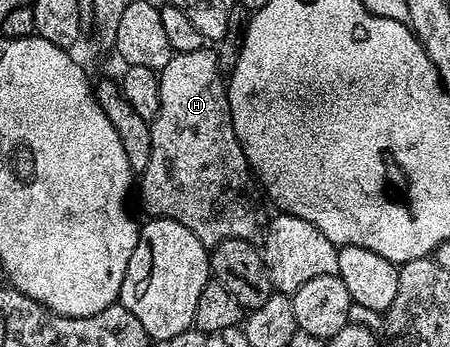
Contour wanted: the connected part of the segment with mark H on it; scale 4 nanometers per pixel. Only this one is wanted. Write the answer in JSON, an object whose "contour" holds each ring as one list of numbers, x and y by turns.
{"contour":[[205,45,194,49,194,53,173,54,172,60,159,72,159,77,160,108,150,123,150,165,146,165,138,179,140,199,149,211,147,214,186,225,186,229,190,229,190,233,194,233,194,237,198,237,198,241,202,241,202,245,209,249,227,239,263,244,264,228,268,226,270,211,264,208,265,200,258,190,257,180,248,165,248,158,244,156,242,145,234,133,228,84,225,76,220,73,215,50]]}

